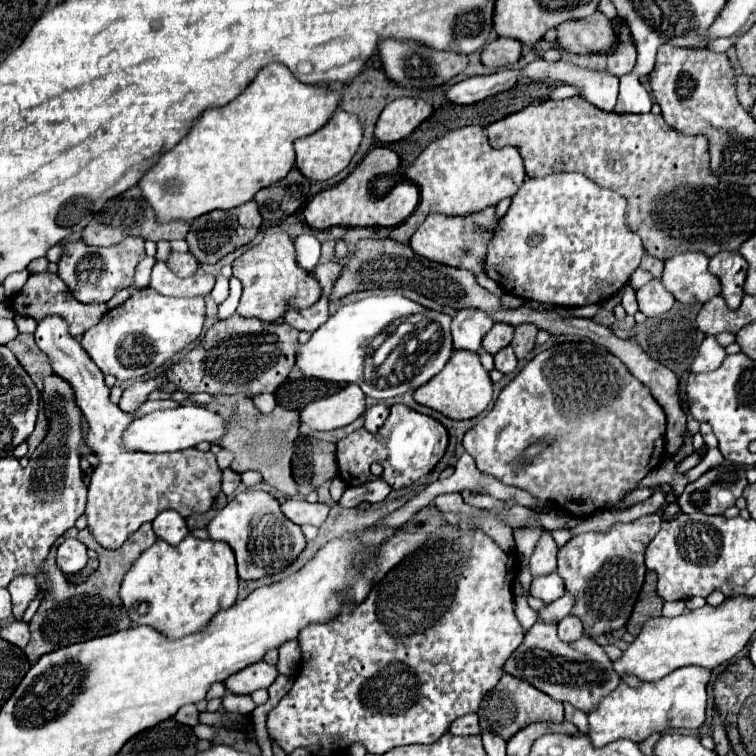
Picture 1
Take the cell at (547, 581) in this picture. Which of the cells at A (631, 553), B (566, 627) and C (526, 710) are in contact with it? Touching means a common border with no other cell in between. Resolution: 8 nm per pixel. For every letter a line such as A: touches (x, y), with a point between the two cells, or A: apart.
A: touches (562, 581)
B: apart
C: apart

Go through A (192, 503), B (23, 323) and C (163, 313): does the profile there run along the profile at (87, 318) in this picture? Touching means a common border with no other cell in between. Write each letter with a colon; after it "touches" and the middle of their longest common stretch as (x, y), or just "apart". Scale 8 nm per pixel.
A: touches (66, 323)
B: touches (27, 316)
C: touches (93, 325)

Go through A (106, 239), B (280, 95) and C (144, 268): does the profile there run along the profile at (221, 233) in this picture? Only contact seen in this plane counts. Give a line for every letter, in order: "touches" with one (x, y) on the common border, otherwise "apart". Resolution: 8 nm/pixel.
A: touches (188, 230)
B: touches (222, 209)
C: apart

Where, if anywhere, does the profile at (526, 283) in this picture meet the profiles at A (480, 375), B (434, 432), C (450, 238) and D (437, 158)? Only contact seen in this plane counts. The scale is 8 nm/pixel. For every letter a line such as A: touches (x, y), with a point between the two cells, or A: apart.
A: apart
B: apart
C: touches (486, 245)
D: touches (518, 188)

